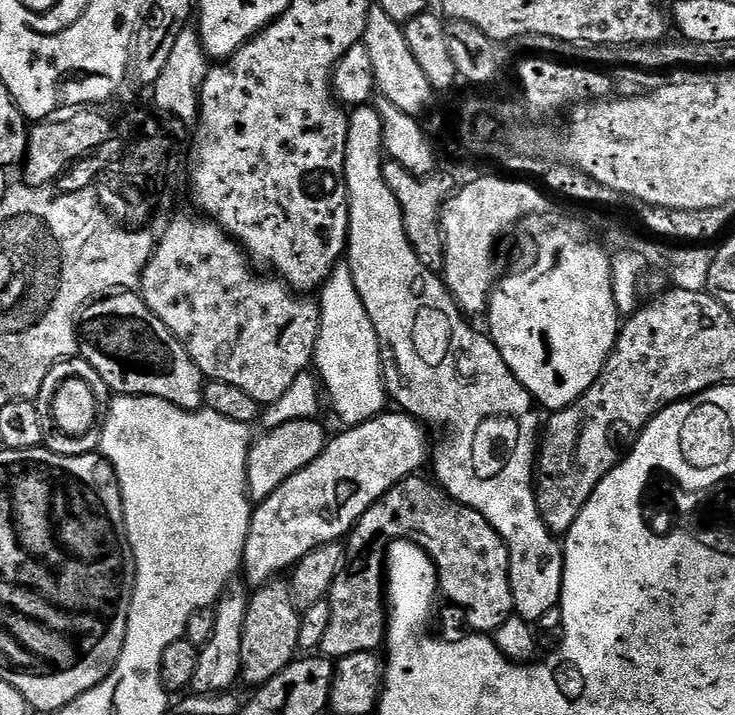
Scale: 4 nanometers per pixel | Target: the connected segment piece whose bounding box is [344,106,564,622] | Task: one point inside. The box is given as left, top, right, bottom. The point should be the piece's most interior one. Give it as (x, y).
(443, 372)

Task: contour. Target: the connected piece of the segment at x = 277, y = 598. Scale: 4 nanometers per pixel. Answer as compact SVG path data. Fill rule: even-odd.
M277 578L251 593L246 610L246 626L242 630L242 666L240 680L259 686L270 682L282 670L286 670L297 659L300 648L300 617L296 604L292 601L289 581Z

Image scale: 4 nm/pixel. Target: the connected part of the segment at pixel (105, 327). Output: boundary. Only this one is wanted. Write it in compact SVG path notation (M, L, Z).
M121 290L89 304L82 313L78 331L79 355L90 362L90 366L94 366L98 374L102 374L102 382L106 382L113 393L121 396L162 398L174 406L185 408L187 412L195 412L203 405L206 378L182 346L182 342L178 342L178 338L170 334L170 330L152 313L150 306L146 306L144 297L135 291Z

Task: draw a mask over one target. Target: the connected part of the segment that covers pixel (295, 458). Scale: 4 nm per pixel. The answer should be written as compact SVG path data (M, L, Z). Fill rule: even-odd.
M316 418L288 420L285 424L265 431L265 436L253 443L248 449L248 495L253 501L259 502L274 494L274 490L278 490L286 478L298 474L298 470L310 466L323 454L330 436L324 433L320 422Z

